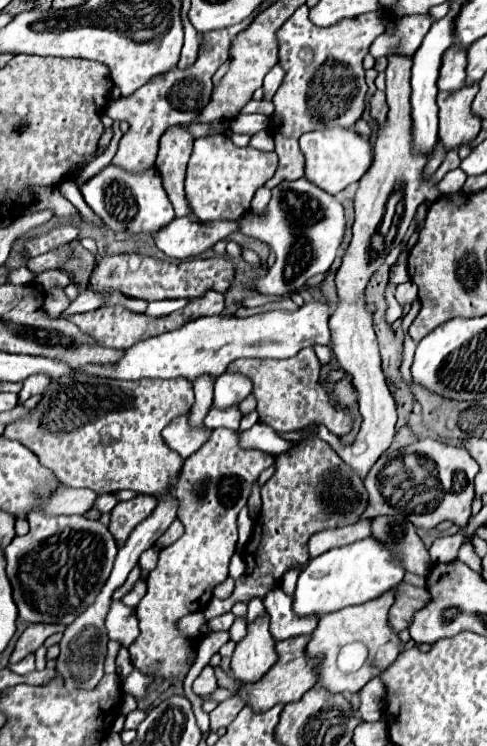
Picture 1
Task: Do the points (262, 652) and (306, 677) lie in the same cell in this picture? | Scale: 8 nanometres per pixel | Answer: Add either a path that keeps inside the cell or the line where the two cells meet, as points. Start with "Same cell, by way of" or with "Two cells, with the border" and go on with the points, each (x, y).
Two cells, with the border (238, 681), (257, 682), (271, 666), (276, 664), (278, 660), (277, 653), (275, 652), (276, 642)

